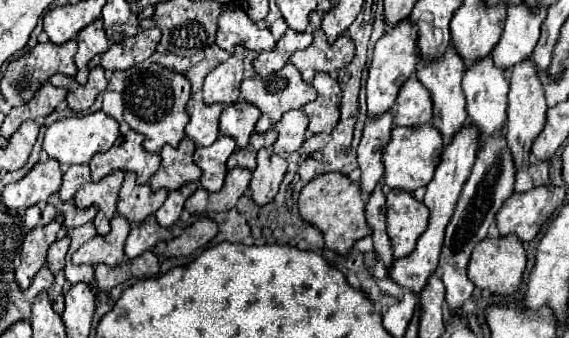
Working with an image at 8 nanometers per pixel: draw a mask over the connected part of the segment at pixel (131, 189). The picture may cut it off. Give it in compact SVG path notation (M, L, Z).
M126 171L118 197L118 213L124 215L130 223L140 223L154 213L152 199L154 191L150 189L150 185L138 185L136 175Z

